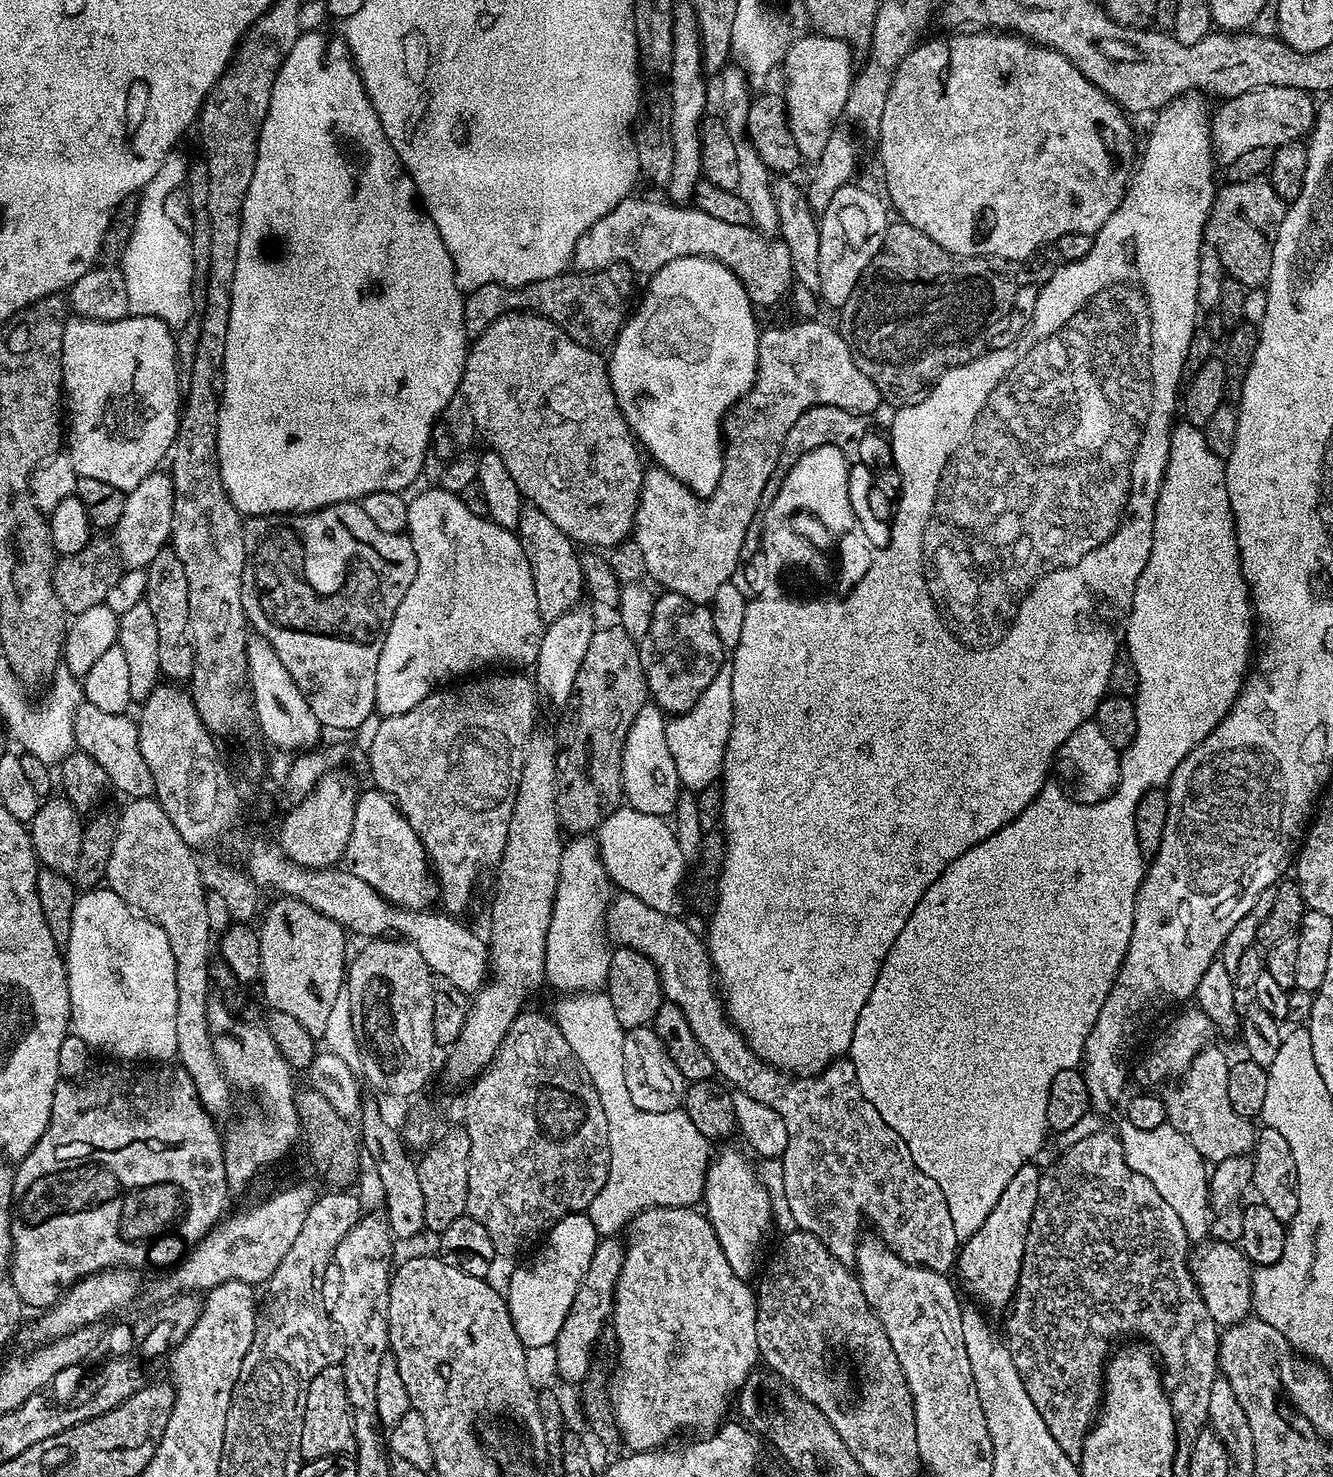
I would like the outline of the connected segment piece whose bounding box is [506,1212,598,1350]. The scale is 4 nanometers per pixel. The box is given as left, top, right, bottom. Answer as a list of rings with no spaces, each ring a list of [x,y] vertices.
[[[571,1212],[546,1233],[542,1243],[535,1249],[537,1252],[525,1264],[520,1264],[513,1270],[512,1277],[508,1280],[508,1292],[506,1288],[506,1299],[510,1318],[514,1322],[514,1330],[524,1343],[525,1349],[551,1349],[555,1345],[558,1330],[562,1330],[562,1322],[566,1320],[566,1314],[570,1312],[570,1302],[574,1302],[574,1294],[578,1294],[578,1286],[586,1270],[590,1270],[590,1258],[594,1258],[597,1243],[598,1237],[594,1230],[594,1222],[590,1222],[588,1213]]]

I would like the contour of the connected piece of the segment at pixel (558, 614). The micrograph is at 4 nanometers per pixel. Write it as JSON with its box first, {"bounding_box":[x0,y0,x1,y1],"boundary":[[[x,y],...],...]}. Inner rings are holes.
{"bounding_box":[514,503,586,625],"boundary":[[[525,503],[520,511],[518,526],[514,531],[526,554],[526,562],[530,562],[534,578],[534,595],[538,597],[538,614],[545,625],[552,624],[558,618],[562,618],[562,614],[577,607],[581,603],[580,595],[583,597],[586,592],[577,545],[558,526],[554,526],[550,518],[546,518],[542,510],[530,503]]]}

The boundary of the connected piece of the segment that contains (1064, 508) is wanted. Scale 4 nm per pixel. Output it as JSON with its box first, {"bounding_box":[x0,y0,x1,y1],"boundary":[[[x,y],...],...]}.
{"bounding_box":[706,94,1218,1076],"boundary":[[[1200,94],[1179,96],[1168,105],[1155,113],[1152,133],[1148,141],[1142,144],[1142,155],[1138,167],[1131,177],[1127,192],[1122,202],[1104,225],[1097,230],[1092,238],[1090,254],[1081,260],[1069,260],[1061,263],[1060,269],[1038,288],[1038,302],[1034,306],[1034,318],[1029,322],[1028,329],[1015,342],[1005,348],[993,348],[985,351],[984,355],[941,374],[915,402],[905,403],[897,407],[896,417],[890,429],[892,463],[900,473],[901,486],[898,499],[895,501],[896,517],[891,517],[892,537],[885,549],[877,551],[873,565],[868,570],[868,580],[852,592],[852,600],[844,600],[844,604],[788,604],[788,600],[749,600],[746,606],[746,616],[743,619],[742,636],[738,644],[730,652],[730,667],[734,678],[734,722],[730,730],[730,742],[726,742],[724,755],[724,771],[722,773],[722,791],[720,793],[719,823],[722,825],[725,840],[724,865],[720,871],[720,882],[716,886],[714,901],[716,909],[712,912],[712,921],[706,932],[708,956],[712,960],[712,970],[722,993],[724,1010],[732,1025],[744,1035],[744,1040],[754,1050],[758,1058],[767,1064],[773,1064],[782,1072],[797,1076],[815,1076],[835,1060],[847,1057],[848,1047],[854,1038],[854,1026],[858,1026],[862,1006],[868,1004],[870,990],[874,990],[877,970],[884,964],[884,956],[890,954],[894,946],[894,938],[902,934],[902,926],[908,924],[908,916],[914,914],[922,894],[930,890],[930,886],[966,850],[970,850],[978,842],[990,838],[1002,826],[1006,826],[1015,816],[1022,814],[1032,800],[1041,795],[1044,783],[1048,780],[1048,771],[1054,768],[1060,748],[1087,720],[1096,715],[1096,708],[1109,691],[1110,666],[1114,666],[1114,658],[1124,644],[1124,633],[1128,615],[1134,602],[1134,590],[1138,586],[1138,578],[1142,578],[1142,570],[1146,570],[1146,562],[1150,558],[1150,546],[1154,534],[1154,514],[1160,487],[1166,474],[1166,462],[1170,454],[1170,434],[1174,417],[1178,412],[1178,397],[1182,392],[1182,362],[1186,362],[1186,350],[1190,350],[1190,338],[1197,330],[1196,312],[1198,313],[1198,258],[1200,247],[1206,242],[1204,227],[1216,197],[1218,181],[1212,173],[1214,165],[1214,149],[1210,131],[1210,108],[1204,105],[1205,97]]]}

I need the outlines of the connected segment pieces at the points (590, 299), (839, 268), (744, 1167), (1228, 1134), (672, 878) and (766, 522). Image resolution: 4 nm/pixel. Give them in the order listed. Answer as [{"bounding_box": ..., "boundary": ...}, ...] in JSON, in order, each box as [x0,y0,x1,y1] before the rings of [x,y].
[{"bounding_box":[464,264,637,350],"boundary":[[[618,264],[597,272],[565,270],[559,276],[542,278],[521,288],[507,288],[505,284],[478,286],[464,296],[464,329],[469,337],[475,338],[481,336],[499,316],[523,310],[554,322],[582,346],[593,350],[608,350],[615,344],[616,336],[629,315],[636,280],[637,273],[627,264]]]},{"bounding_box":[818,182,890,310],"boundary":[[[853,182],[838,189],[834,198],[830,198],[830,206],[826,206],[818,216],[818,270],[821,274],[821,290],[818,294],[833,310],[843,308],[850,294],[854,294],[854,286],[860,281],[866,266],[870,266],[874,254],[878,254],[890,223],[885,201],[859,188],[858,184]]]},{"bounding_box":[702,1148,773,1277],"boundary":[[[734,1148],[722,1151],[709,1161],[707,1174],[704,1181],[704,1194],[702,1197],[705,1215],[714,1226],[715,1236],[726,1254],[726,1260],[730,1262],[731,1269],[739,1276],[751,1277],[758,1258],[758,1250],[770,1228],[773,1225],[772,1200],[764,1184],[759,1180],[759,1173],[754,1164],[750,1164],[747,1158]]]},{"bounding_box":[1163,1046,1258,1162],"boundary":[[[1209,1046],[1201,1050],[1190,1062],[1190,1066],[1179,1077],[1176,1089],[1169,1096],[1163,1097],[1164,1105],[1168,1111],[1168,1123],[1177,1128],[1182,1135],[1190,1140],[1198,1154],[1208,1162],[1219,1162],[1226,1158],[1235,1156],[1248,1156],[1253,1151],[1258,1135],[1257,1129],[1251,1128],[1249,1121],[1234,1111],[1234,1106],[1230,1106],[1230,1093],[1226,1090],[1226,1078],[1228,1077],[1229,1057],[1224,1057],[1224,1052],[1215,1046]]]},{"bounding_box":[594,806,686,916],"boundary":[[[621,806],[600,823],[594,839],[600,847],[600,861],[609,881],[615,887],[617,885],[617,889],[640,898],[666,916],[680,916],[683,913],[681,902],[684,902],[682,887],[686,878],[686,861],[678,846],[673,825],[665,817],[642,814],[642,810],[637,808]]]},{"bounding_box":[760,444,857,544],"boundary":[[[834,444],[822,445],[818,448],[811,449],[808,453],[804,454],[793,468],[788,472],[787,476],[783,479],[781,488],[769,502],[765,505],[763,512],[760,516],[760,536],[763,539],[763,544],[769,543],[771,534],[774,532],[774,526],[771,525],[773,517],[785,517],[788,514],[796,513],[800,510],[809,510],[819,518],[822,524],[834,534],[849,535],[857,529],[857,522],[850,504],[850,497],[848,497],[848,467],[850,465],[849,459],[846,460],[847,453],[845,449]]]}]

